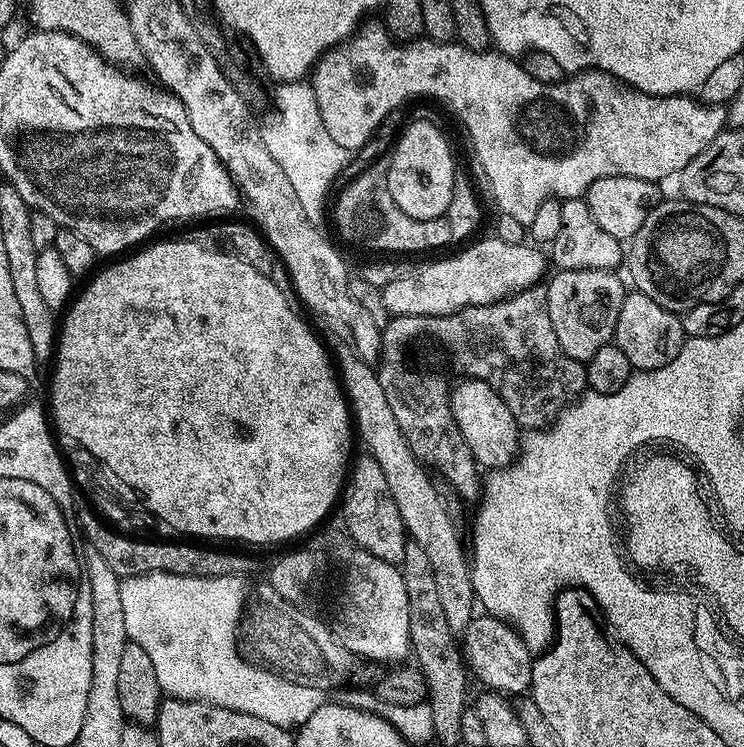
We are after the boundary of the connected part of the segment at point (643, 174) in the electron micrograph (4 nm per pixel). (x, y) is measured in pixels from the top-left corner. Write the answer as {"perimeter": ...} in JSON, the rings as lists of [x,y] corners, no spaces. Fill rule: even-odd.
{"perimeter":[[[383,23],[367,24],[343,44],[325,52],[310,73],[322,123],[334,142],[347,150],[360,148],[399,104],[415,96],[433,96],[441,100],[468,131],[472,152],[488,179],[497,209],[525,226],[534,222],[534,214],[542,202],[583,197],[598,178],[625,176],[663,182],[667,176],[675,177],[695,156],[702,154],[728,124],[728,114],[723,107],[703,103],[688,94],[651,96],[595,70],[577,72],[556,84],[543,84],[526,74],[523,63],[495,50],[475,52],[459,42],[439,44],[427,38],[397,43]]]}

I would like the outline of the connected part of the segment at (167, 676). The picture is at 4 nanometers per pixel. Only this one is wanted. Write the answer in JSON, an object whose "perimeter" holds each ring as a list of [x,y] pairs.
{"perimeter":[[[151,572],[141,576],[125,576],[120,581],[123,617],[129,641],[146,650],[154,662],[158,680],[196,680],[196,688],[228,688],[228,708],[266,718],[274,726],[289,730],[299,729],[326,703],[322,688],[309,688],[295,679],[277,674],[242,655],[238,647],[240,622],[246,603],[245,577],[234,576],[179,576],[165,572]]]}

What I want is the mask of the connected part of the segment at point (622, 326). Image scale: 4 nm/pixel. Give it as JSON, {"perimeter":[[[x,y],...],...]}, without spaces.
{"perimeter":[[[632,290],[622,302],[622,310],[618,314],[614,342],[630,358],[633,369],[649,372],[661,368],[671,362],[680,353],[684,345],[684,321],[677,313],[666,310],[654,302],[654,298],[646,298],[646,294]]]}

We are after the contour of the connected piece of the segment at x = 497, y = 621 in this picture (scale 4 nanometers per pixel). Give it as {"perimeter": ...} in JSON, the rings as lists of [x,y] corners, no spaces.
{"perimeter":[[[477,615],[462,634],[462,651],[471,675],[475,679],[477,676],[485,689],[501,694],[524,694],[529,691],[534,656],[522,642],[520,633],[507,620],[499,616]]]}

